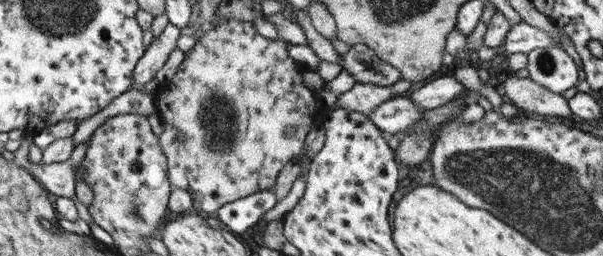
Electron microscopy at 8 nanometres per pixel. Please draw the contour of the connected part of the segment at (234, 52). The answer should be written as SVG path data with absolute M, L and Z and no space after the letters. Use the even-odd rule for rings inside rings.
M222 18L219 24L209 24L211 28L205 28L206 33L201 37L193 49L185 53L185 58L179 69L173 76L173 79L162 84L155 95L156 110L161 118L163 133L159 136L159 142L168 162L168 179L173 189L180 188L188 190L193 197L193 205L203 212L216 213L224 204L229 204L239 198L245 198L250 194L261 192L263 190L272 191L276 178L281 169L289 163L297 161L305 144L307 133L315 126L318 126L327 118L330 109L326 106L323 99L313 90L309 90L304 85L302 74L303 66L289 57L289 45L292 42L285 42L280 38L271 40L261 36L254 27L253 22L246 20L237 20L236 18ZM287 127L293 127L295 133L289 137L285 134ZM183 134L184 141L179 141L178 137Z

